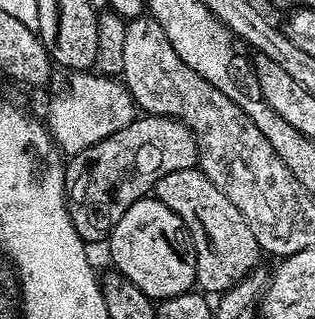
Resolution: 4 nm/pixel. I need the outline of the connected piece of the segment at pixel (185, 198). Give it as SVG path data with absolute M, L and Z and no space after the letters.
M200 168L167 172L163 180L153 185L152 193L183 220L197 253L196 285L206 295L220 296L258 269L260 262L257 261L263 258L263 251L255 240L255 232L251 232L251 224L247 224L243 212L211 184Z

